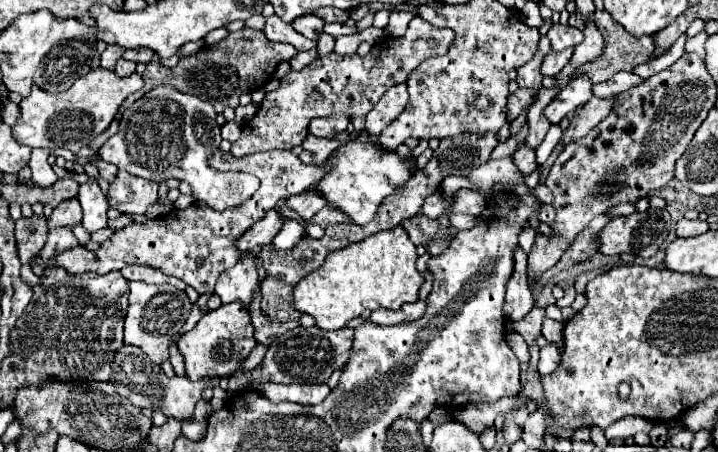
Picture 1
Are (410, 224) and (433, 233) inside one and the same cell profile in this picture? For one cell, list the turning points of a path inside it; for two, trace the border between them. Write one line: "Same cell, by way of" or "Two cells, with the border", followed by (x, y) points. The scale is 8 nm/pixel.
Same cell, by way of (424, 238)

